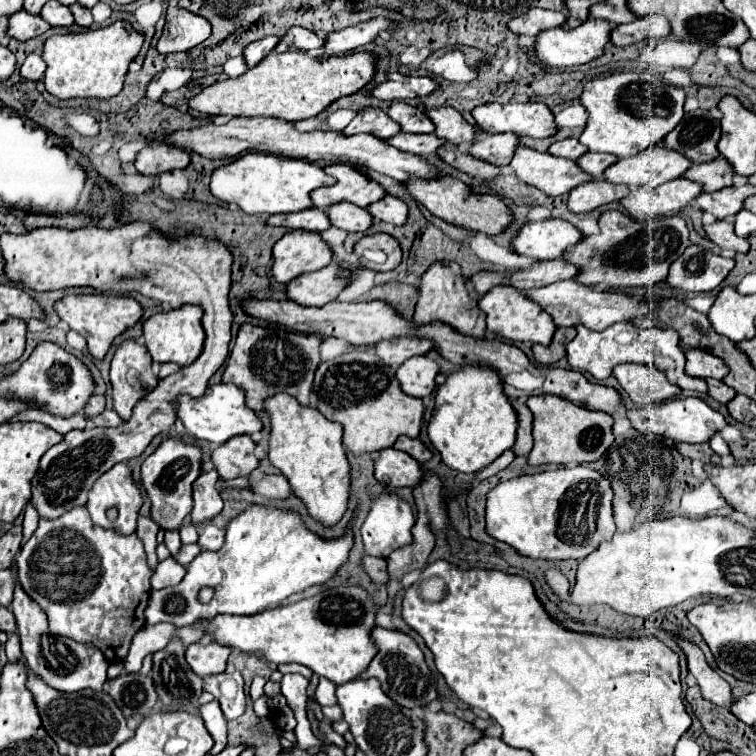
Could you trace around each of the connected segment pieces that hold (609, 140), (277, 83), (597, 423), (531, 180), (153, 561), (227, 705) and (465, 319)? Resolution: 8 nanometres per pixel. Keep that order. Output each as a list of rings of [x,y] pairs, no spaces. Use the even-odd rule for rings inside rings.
[[[615,72],[605,78],[593,78],[581,92],[581,104],[589,120],[579,140],[591,152],[609,152],[619,158],[635,156],[659,144],[677,126],[683,118],[683,100],[685,94],[681,88],[649,72]]]
[[[289,50],[265,56],[255,68],[249,68],[239,78],[229,78],[203,88],[195,98],[189,100],[189,106],[209,116],[271,116],[297,122],[317,116],[337,98],[359,92],[373,80],[375,70],[377,54],[373,52],[317,58],[303,50]]]
[[[539,394],[527,400],[527,406],[533,412],[533,450],[527,454],[527,462],[533,466],[539,464],[569,464],[569,462],[595,462],[605,450],[613,444],[613,418],[605,412],[593,412],[565,398],[553,394]]]
[[[517,146],[513,160],[509,162],[515,178],[539,188],[547,196],[567,194],[571,188],[593,180],[585,174],[573,160],[549,156],[547,152],[537,152],[527,146]]]
[[[139,515],[135,533],[143,542],[147,554],[147,563],[152,570],[159,563],[155,550],[157,546],[156,537],[159,529],[159,526],[150,517]]]
[[[227,670],[215,674],[213,678],[205,678],[205,690],[209,690],[215,700],[219,700],[221,710],[227,720],[235,720],[245,710],[245,692],[243,692],[243,676],[237,670]]]
[[[433,262],[427,272],[421,276],[419,286],[419,300],[415,308],[413,320],[417,324],[427,324],[431,320],[443,320],[445,324],[453,326],[461,334],[469,336],[483,336],[485,334],[485,314],[477,306],[477,300],[471,298],[469,290],[465,288],[467,282],[461,276],[461,268],[455,262]]]

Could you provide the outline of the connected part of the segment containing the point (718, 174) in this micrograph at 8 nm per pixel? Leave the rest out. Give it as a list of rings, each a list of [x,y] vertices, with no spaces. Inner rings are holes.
[[[715,158],[713,162],[703,162],[703,164],[691,164],[689,170],[685,172],[685,178],[699,182],[703,186],[703,192],[715,192],[725,186],[731,186],[733,178],[733,168],[725,158]]]

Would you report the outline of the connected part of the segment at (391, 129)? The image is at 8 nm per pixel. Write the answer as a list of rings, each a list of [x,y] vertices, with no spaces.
[[[363,108],[359,114],[353,118],[353,122],[343,130],[343,134],[353,136],[353,134],[373,134],[377,138],[391,138],[401,132],[401,126],[391,120],[381,108]]]

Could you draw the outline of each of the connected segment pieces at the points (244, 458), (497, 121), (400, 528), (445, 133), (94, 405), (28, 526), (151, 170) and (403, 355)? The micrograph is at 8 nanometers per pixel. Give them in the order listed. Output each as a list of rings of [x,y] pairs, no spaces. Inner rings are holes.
[[[245,434],[233,436],[225,444],[221,444],[219,448],[213,450],[211,460],[223,480],[247,476],[259,464],[253,450],[255,450],[255,442],[249,436],[245,436]]]
[[[489,102],[473,110],[477,126],[487,134],[513,132],[529,138],[547,138],[557,132],[555,118],[543,102]]]
[[[397,494],[377,496],[367,520],[361,526],[365,554],[387,558],[393,550],[411,544],[413,526],[415,514],[403,498]]]
[[[449,106],[427,110],[427,116],[435,124],[435,132],[439,138],[451,142],[451,144],[465,144],[475,140],[475,126],[471,126],[457,110]]]
[[[95,394],[95,396],[87,402],[83,414],[85,414],[87,420],[91,420],[91,418],[95,418],[97,414],[101,414],[103,410],[105,410],[105,396],[97,396],[97,394]]]
[[[27,504],[27,508],[25,508],[25,520],[23,520],[23,544],[25,544],[25,542],[31,538],[31,534],[35,532],[37,522],[39,522],[37,510],[35,510],[31,504]]]
[[[147,144],[135,160],[135,168],[145,176],[163,174],[175,168],[185,168],[189,164],[189,152],[169,146],[169,144]]]
[[[397,338],[393,342],[375,344],[375,354],[391,368],[399,368],[405,360],[425,354],[429,350],[433,350],[433,342],[419,340],[419,338]]]

